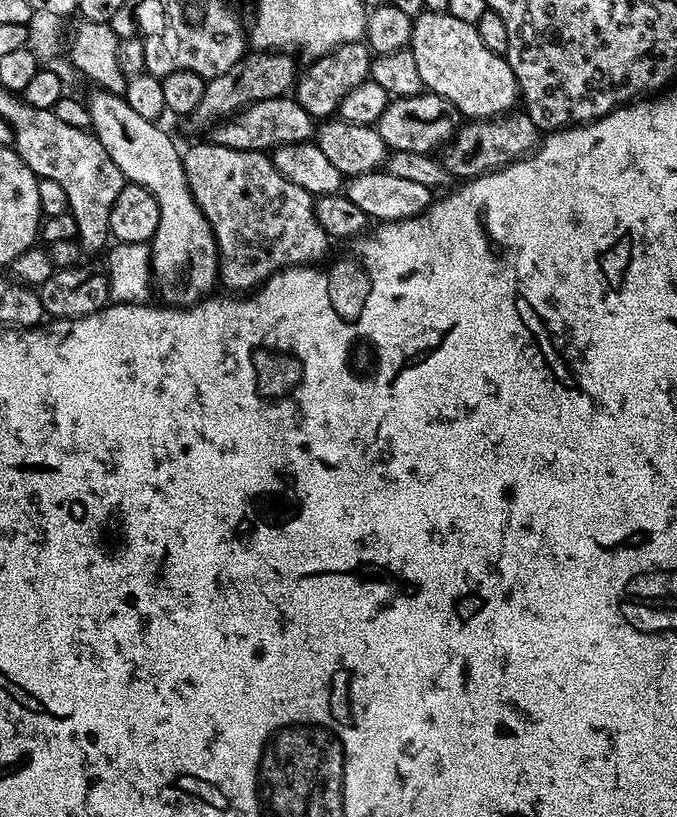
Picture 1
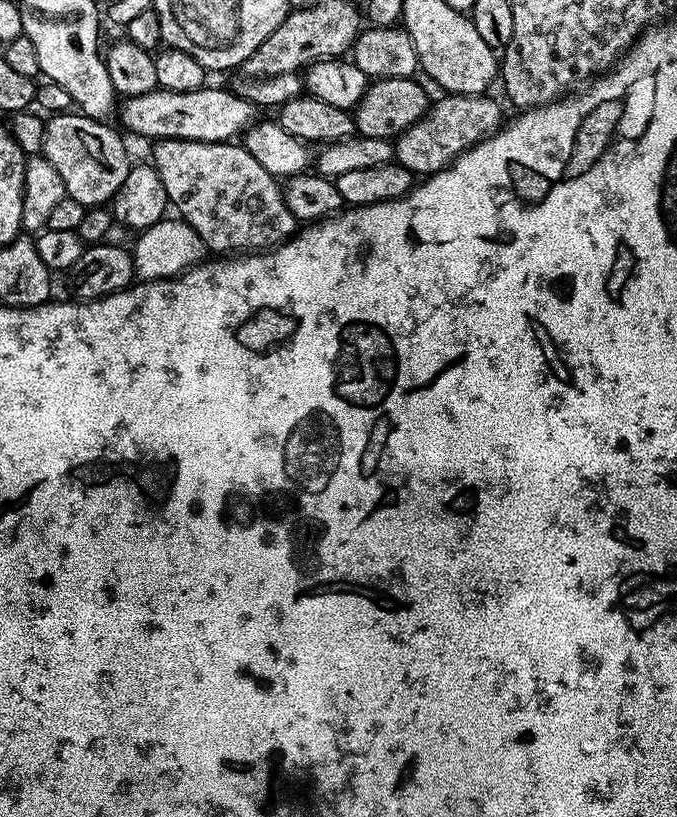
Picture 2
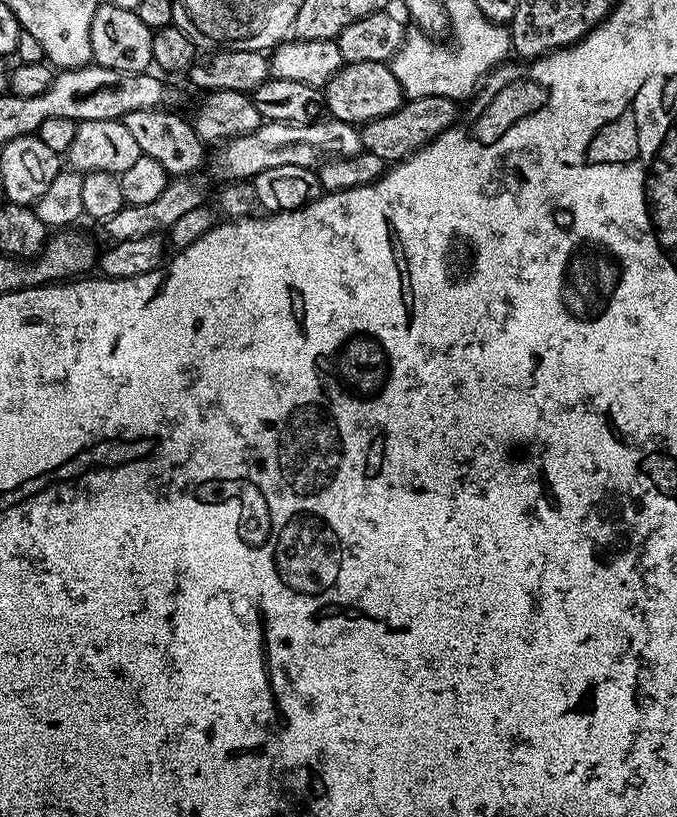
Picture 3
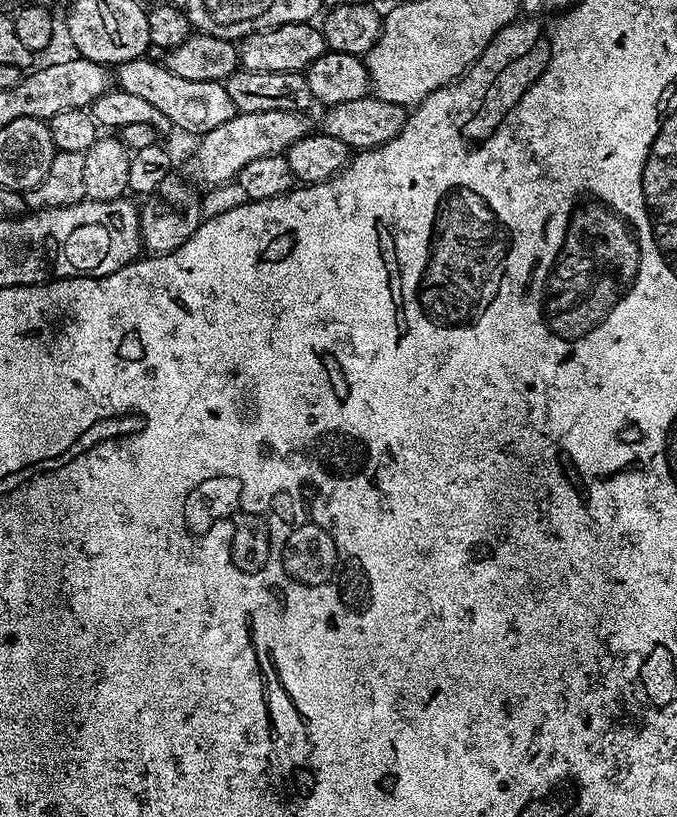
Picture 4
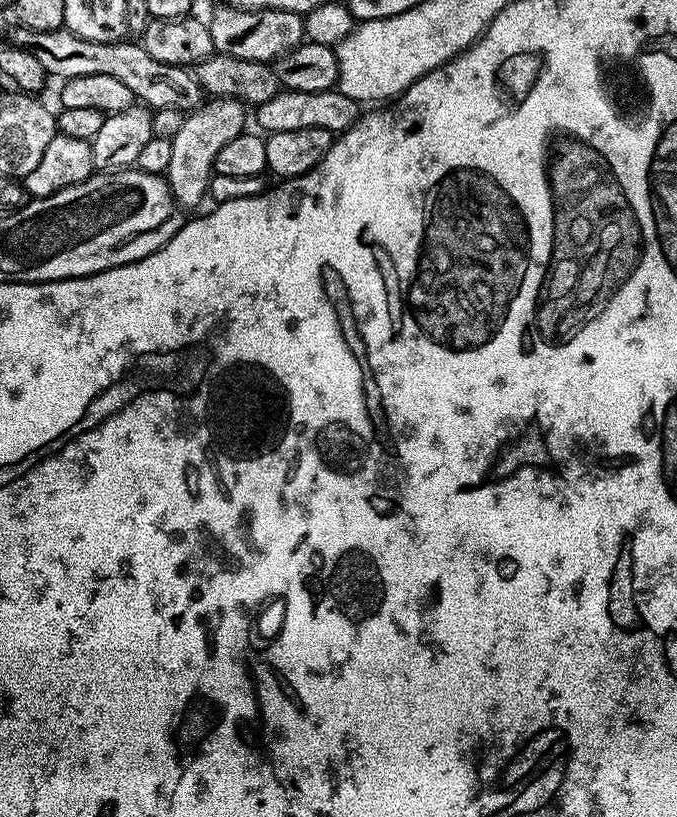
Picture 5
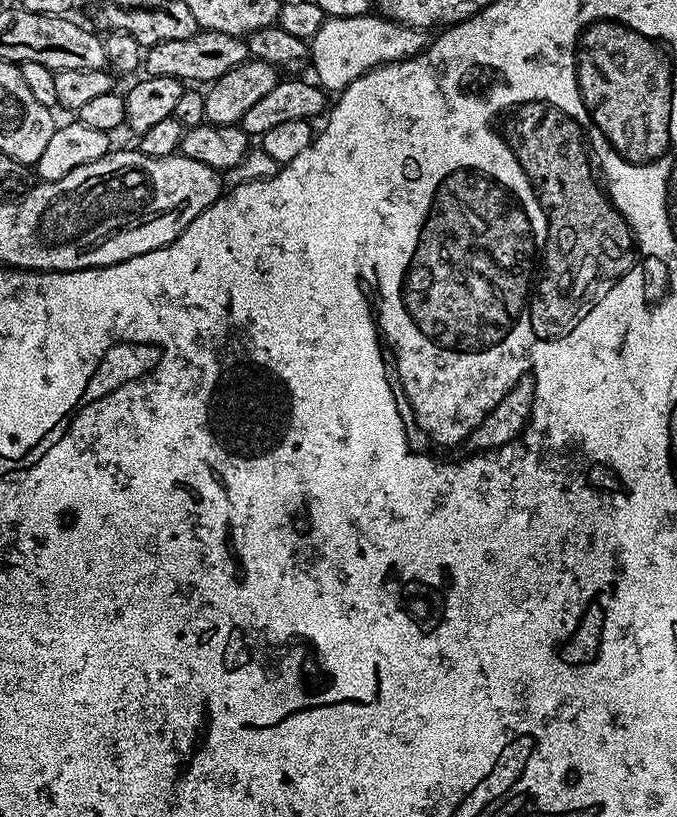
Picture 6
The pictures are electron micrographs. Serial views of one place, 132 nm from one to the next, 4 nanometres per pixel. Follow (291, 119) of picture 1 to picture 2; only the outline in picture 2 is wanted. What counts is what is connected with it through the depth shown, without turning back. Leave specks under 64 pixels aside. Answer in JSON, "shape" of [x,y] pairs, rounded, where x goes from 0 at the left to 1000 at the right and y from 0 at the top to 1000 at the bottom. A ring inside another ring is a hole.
{"shape":[[[303,105],[292,110],[245,110],[230,106],[226,113],[191,118],[176,129],[189,157],[201,166],[220,166],[220,173],[291,171],[292,174],[341,173],[353,168],[368,152],[380,146],[381,137],[372,126],[359,122],[347,111]]]}

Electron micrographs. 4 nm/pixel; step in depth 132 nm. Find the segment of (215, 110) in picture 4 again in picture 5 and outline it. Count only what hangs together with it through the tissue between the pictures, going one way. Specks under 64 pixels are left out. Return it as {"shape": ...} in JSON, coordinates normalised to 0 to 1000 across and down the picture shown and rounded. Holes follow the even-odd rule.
{"shape":[[[19,33],[16,53],[27,59],[44,61],[56,76],[72,91],[72,94],[99,95],[120,93],[121,91],[162,91],[162,95],[174,95],[174,100],[192,105],[208,129],[220,133],[261,132],[279,138],[285,132],[295,131],[298,126],[298,109],[290,99],[288,92],[276,82],[263,78],[233,76],[233,71],[222,71],[211,53],[152,54],[133,51],[120,44],[111,44],[99,34],[86,37],[62,37],[52,39],[43,34]]]}

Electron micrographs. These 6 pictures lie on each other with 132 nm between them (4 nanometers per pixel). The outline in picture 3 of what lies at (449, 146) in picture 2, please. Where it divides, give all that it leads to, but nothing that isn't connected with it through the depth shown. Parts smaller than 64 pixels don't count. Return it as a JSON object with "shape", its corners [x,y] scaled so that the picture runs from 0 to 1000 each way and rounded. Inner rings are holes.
{"shape":[[[625,118],[610,122],[598,121],[597,129],[582,135],[582,140],[570,140],[570,144],[552,144],[532,157],[535,182],[547,188],[558,188],[558,193],[569,198],[597,196],[675,151],[674,132],[675,124],[665,120]]]}

